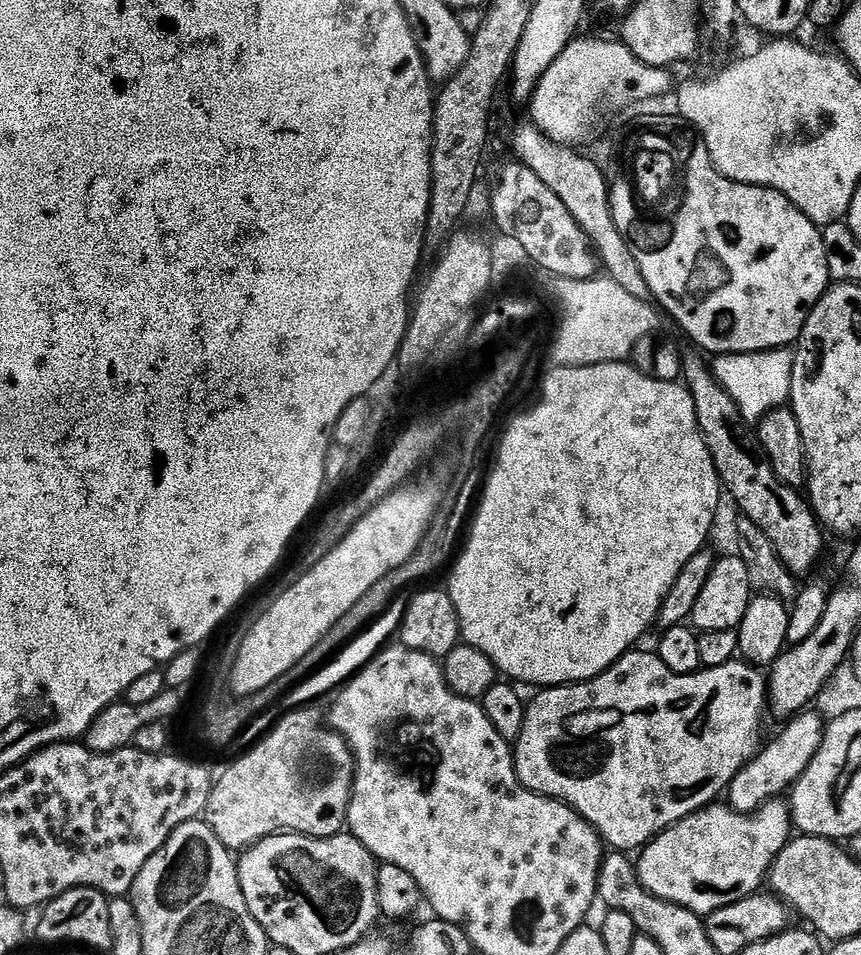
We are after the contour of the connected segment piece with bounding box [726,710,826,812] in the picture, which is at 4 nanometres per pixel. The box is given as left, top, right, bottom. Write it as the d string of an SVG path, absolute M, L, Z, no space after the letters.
M805 710L800 715L793 716L791 720L787 721L781 727L784 729L769 744L767 741L760 751L756 753L756 757L748 764L745 764L744 769L728 783L726 789L726 797L728 796L728 800L726 799L727 807L733 808L736 812L757 812L769 800L783 797L791 789L792 785L796 783L796 779L806 770L806 766L810 766L814 754L818 754L820 743L824 737L825 721L820 721L819 714L812 711Z

